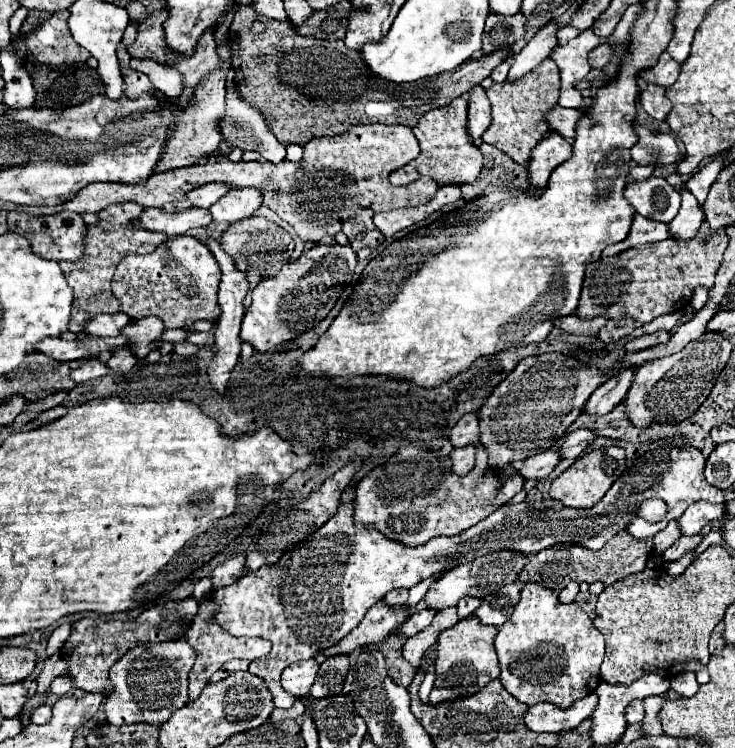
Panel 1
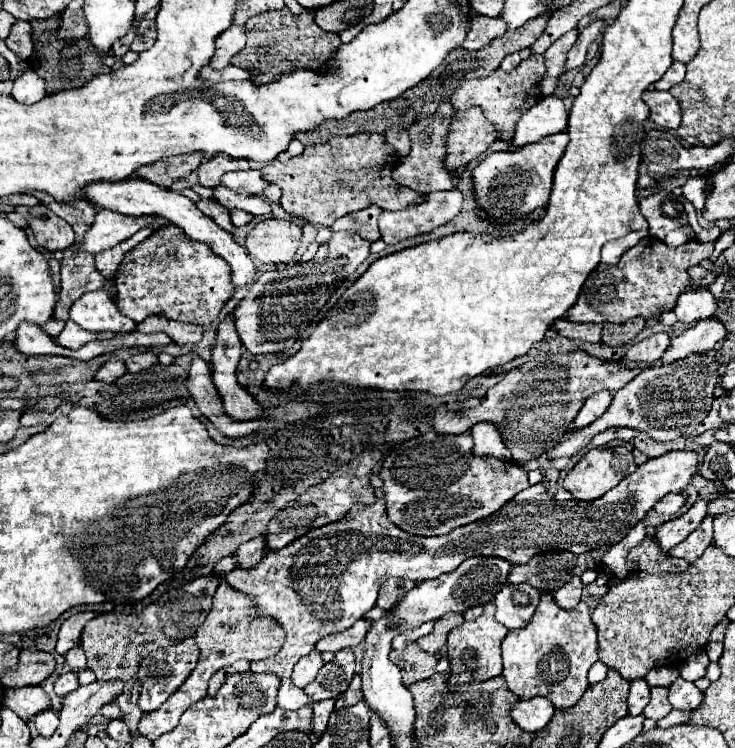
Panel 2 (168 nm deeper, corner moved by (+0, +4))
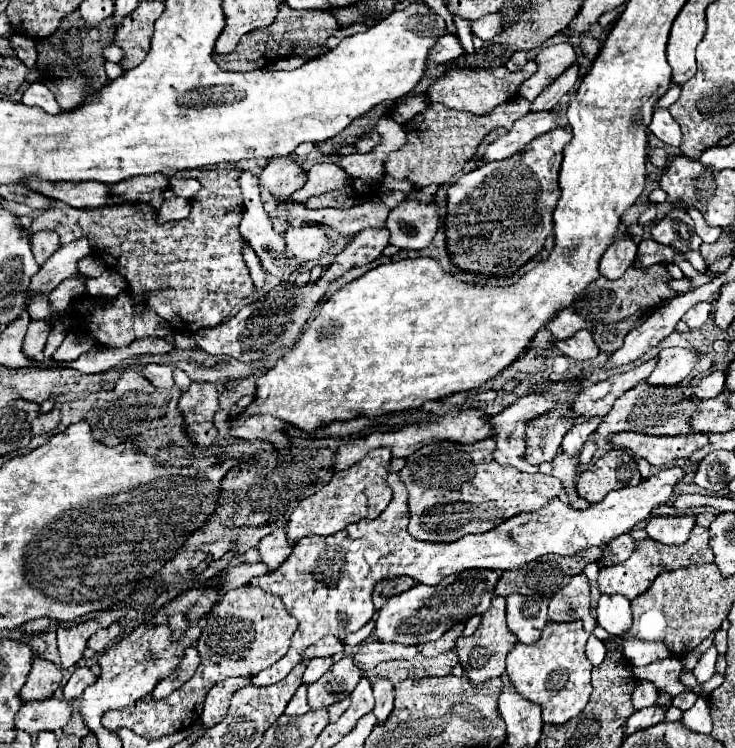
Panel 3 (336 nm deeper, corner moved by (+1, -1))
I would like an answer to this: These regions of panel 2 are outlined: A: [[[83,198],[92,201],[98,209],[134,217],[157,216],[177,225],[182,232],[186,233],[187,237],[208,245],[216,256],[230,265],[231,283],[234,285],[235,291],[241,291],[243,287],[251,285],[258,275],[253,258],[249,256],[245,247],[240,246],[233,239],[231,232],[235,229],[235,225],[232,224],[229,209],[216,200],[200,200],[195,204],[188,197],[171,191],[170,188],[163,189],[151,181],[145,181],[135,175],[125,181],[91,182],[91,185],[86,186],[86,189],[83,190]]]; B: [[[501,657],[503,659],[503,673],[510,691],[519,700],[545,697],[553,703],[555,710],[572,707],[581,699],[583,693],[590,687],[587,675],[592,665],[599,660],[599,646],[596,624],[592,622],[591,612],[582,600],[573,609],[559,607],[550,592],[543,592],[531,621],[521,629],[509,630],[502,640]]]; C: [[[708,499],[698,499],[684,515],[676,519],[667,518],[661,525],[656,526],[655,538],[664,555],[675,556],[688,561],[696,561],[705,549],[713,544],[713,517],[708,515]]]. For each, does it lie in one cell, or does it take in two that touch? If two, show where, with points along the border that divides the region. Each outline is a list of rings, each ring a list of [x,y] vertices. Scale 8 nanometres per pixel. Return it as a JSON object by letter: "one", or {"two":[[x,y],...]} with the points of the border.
{"A":{"two":[[197,204],[204,214],[211,217],[222,228],[230,232]]},"B":"one","C":{"two":[[708,515],[693,531],[678,542],[669,551],[669,554]]}}

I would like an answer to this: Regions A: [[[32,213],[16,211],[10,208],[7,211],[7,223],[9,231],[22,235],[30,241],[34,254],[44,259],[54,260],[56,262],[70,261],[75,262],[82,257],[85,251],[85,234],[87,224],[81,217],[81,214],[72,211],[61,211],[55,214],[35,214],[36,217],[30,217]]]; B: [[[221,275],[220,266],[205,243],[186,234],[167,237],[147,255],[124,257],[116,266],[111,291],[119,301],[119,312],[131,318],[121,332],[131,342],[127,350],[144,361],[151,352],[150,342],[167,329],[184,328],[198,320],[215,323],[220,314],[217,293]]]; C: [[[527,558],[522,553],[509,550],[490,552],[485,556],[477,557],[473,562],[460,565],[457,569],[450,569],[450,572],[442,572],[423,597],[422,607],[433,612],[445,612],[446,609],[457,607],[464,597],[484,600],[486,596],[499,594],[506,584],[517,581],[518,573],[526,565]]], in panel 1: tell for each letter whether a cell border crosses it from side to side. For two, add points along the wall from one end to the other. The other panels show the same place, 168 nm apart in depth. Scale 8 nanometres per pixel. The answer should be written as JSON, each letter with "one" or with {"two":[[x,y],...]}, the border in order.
{"A":"one","B":{"two":[[131,320],[154,315],[167,328]]},"C":"one"}

